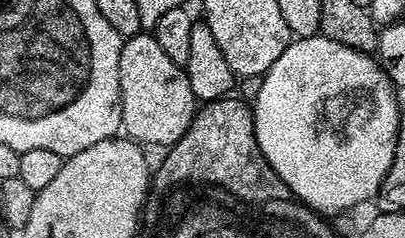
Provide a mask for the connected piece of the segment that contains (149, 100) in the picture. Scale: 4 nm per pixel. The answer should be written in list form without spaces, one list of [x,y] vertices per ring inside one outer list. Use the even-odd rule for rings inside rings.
[[[141,30],[137,36],[125,39],[118,62],[118,78],[122,106],[120,123],[123,131],[137,144],[171,146],[186,134],[198,107],[196,95],[190,90],[183,67],[170,62],[151,31]]]

